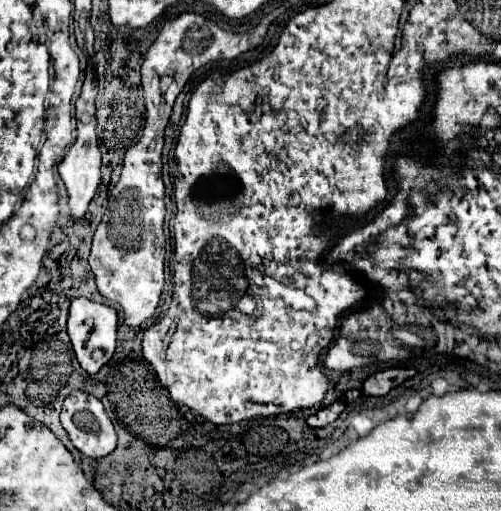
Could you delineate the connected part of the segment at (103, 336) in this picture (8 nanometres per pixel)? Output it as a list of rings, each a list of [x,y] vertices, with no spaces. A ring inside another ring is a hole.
[[[84,297],[80,299],[74,299],[70,303],[70,315],[68,315],[68,335],[70,335],[70,341],[72,341],[72,347],[74,347],[74,353],[76,353],[76,359],[80,363],[80,367],[90,373],[90,375],[96,375],[104,363],[110,361],[110,357],[114,355],[114,349],[116,349],[116,329],[118,329],[118,313],[114,307],[108,307],[108,305],[100,305],[100,303],[94,303],[94,301],[88,301]],[[100,347],[104,349],[104,357],[100,361],[94,361],[92,359],[92,351]]]

